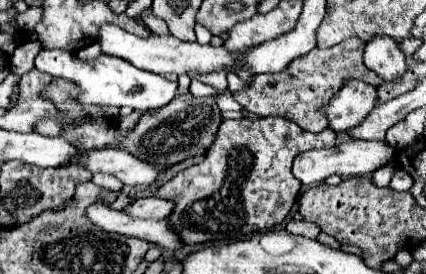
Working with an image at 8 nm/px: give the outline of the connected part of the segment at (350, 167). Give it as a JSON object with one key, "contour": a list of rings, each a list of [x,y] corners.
{"contour":[[[348,140],[344,144],[338,144],[328,150],[310,150],[302,152],[294,158],[292,164],[292,174],[302,182],[302,184],[320,184],[324,182],[330,174],[340,174],[340,176],[364,176],[370,174],[382,166],[386,166],[396,154],[396,148],[390,146],[388,142],[380,140]]]}

